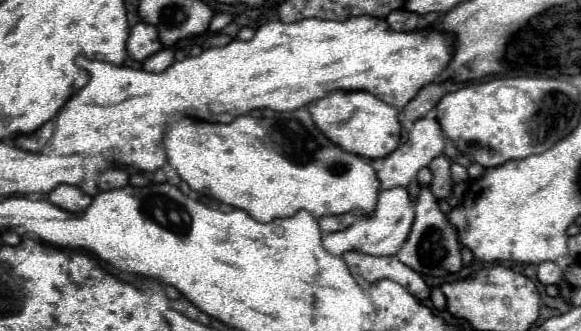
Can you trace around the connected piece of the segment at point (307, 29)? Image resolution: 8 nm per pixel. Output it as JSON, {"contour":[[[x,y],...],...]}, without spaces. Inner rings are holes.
{"contour":[[[351,17],[347,21],[323,21],[323,19],[303,19],[303,21],[295,21],[295,23],[281,23],[281,21],[269,21],[269,23],[263,23],[255,37],[249,39],[249,41],[231,41],[229,45],[225,47],[213,47],[213,49],[207,49],[203,51],[199,57],[187,57],[183,61],[175,61],[169,69],[165,69],[163,73],[147,73],[143,69],[131,69],[131,67],[125,67],[125,65],[113,65],[113,63],[105,63],[105,61],[91,61],[91,59],[85,59],[85,57],[79,57],[77,59],[77,65],[83,67],[87,73],[89,73],[89,83],[79,89],[65,105],[63,109],[59,111],[57,119],[55,119],[55,133],[51,137],[51,141],[45,145],[45,149],[42,153],[45,155],[73,155],[73,153],[81,153],[81,155],[97,155],[109,163],[121,163],[121,165],[129,165],[133,169],[139,169],[139,171],[157,171],[161,169],[165,163],[167,163],[167,153],[165,153],[165,145],[163,145],[163,139],[165,139],[165,129],[175,121],[175,119],[181,119],[181,117],[191,117],[191,119],[199,119],[199,121],[209,121],[209,123],[231,123],[235,117],[239,115],[245,115],[253,109],[273,109],[273,111],[295,111],[311,101],[317,101],[333,91],[367,91],[371,95],[375,95],[377,99],[397,107],[397,109],[403,109],[407,105],[407,101],[411,101],[417,91],[421,87],[425,87],[427,83],[431,83],[439,73],[443,73],[443,69],[447,67],[447,61],[451,59],[453,55],[453,37],[447,35],[447,33],[439,33],[435,29],[419,29],[419,31],[413,31],[413,33],[395,33],[395,31],[389,31],[387,23],[385,21],[379,21],[379,19],[373,19],[373,17]]]}

